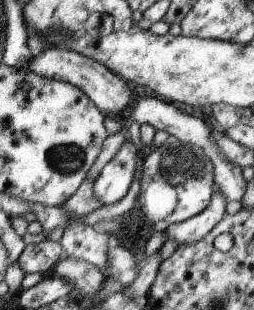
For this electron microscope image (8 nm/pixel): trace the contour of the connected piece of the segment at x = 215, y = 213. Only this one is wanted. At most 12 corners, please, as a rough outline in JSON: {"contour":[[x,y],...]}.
{"contour":[[215,189],[202,212],[168,225],[164,236],[178,245],[198,242],[225,215]]}

